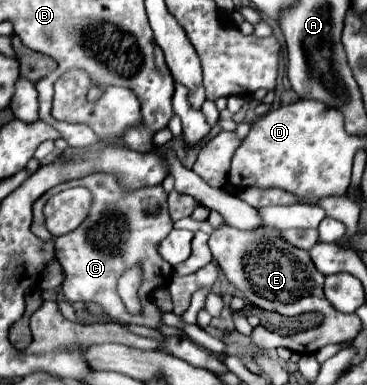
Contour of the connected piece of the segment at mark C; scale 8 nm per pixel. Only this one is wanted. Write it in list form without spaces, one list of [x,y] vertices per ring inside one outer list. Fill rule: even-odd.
[[[95,173],[83,179],[69,181],[65,185],[57,185],[49,189],[41,199],[33,203],[33,223],[31,231],[41,237],[41,239],[51,239],[51,233],[45,227],[45,217],[43,217],[43,207],[49,201],[49,197],[69,189],[69,187],[87,187],[93,193],[93,205],[89,211],[89,217],[69,235],[61,235],[55,241],[57,247],[57,261],[61,263],[65,271],[65,281],[63,281],[63,295],[69,303],[97,303],[103,307],[103,311],[119,321],[125,323],[135,323],[135,325],[145,325],[145,327],[157,327],[161,311],[155,307],[151,301],[151,293],[157,287],[165,287],[171,281],[171,265],[161,259],[157,245],[161,239],[169,235],[173,229],[173,221],[169,219],[167,211],[167,193],[163,191],[161,185],[157,187],[145,187],[139,191],[123,193],[115,181],[113,175],[107,173]],[[131,267],[141,267],[141,287],[139,287],[139,297],[143,305],[151,305],[151,309],[141,309],[141,313],[133,315],[125,309],[121,297],[117,295],[117,281],[119,277],[131,269]]]

